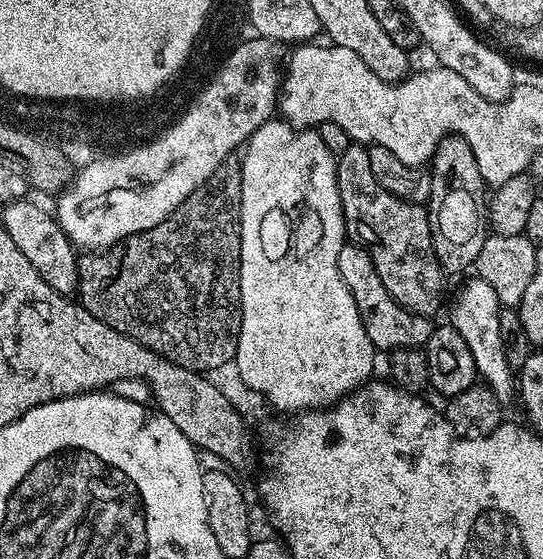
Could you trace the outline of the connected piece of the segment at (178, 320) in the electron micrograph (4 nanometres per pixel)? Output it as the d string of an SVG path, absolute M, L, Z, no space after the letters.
M232 158L220 168L165 222L136 236L129 236L118 246L98 254L83 254L79 261L78 303L93 318L113 326L126 336L132 336L141 346L161 354L185 370L215 374L218 368L232 363L241 330L241 290L239 263L241 262L241 234L239 207L241 206L241 164Z

